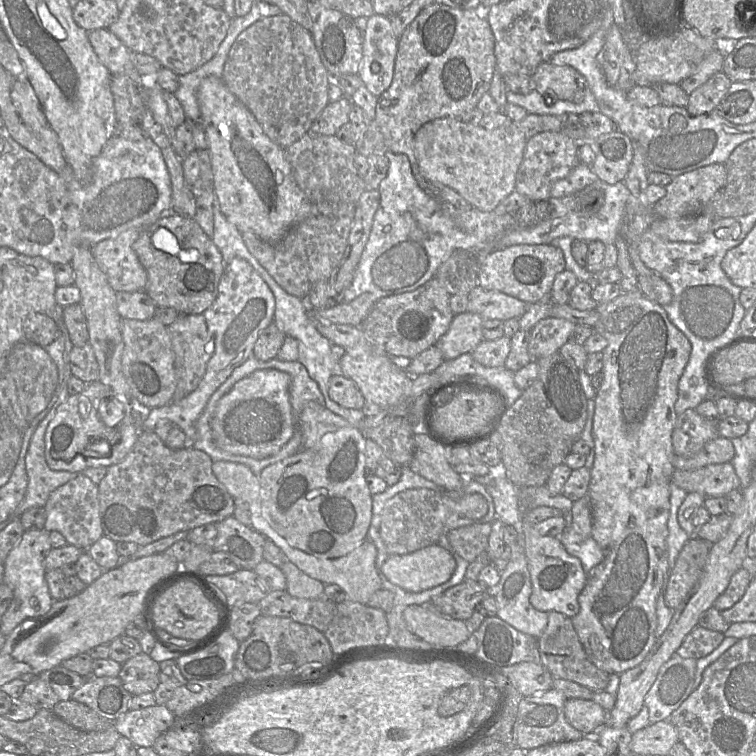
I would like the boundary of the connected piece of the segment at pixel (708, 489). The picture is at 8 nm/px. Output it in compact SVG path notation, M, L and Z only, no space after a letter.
M731 462L711 464L696 470L677 471L674 470L671 483L675 484L688 493L698 493L705 498L724 497L730 491L739 489L740 482Z

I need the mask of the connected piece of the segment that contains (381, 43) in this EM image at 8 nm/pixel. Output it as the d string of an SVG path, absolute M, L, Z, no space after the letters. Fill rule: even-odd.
M376 13L367 18L362 33L363 57L357 75L377 98L392 83L397 51L398 38L394 34L391 18Z

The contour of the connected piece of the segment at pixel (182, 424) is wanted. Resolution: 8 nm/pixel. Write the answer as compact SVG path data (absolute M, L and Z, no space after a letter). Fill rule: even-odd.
M235 258L226 265L221 278L218 296L204 312L213 345L213 353L206 373L198 387L179 401L151 408L143 422L142 431L154 431L157 425L173 423L185 433L188 445L196 440L196 423L217 388L233 370L253 355L255 342L260 332L273 323L275 297L258 272L244 259Z

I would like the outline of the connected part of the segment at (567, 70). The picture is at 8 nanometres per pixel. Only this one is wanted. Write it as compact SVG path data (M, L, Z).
M550 61L538 65L535 73L531 76L533 88L542 96L557 100L568 101L573 95L586 88L584 76L577 70L568 65L555 65Z

